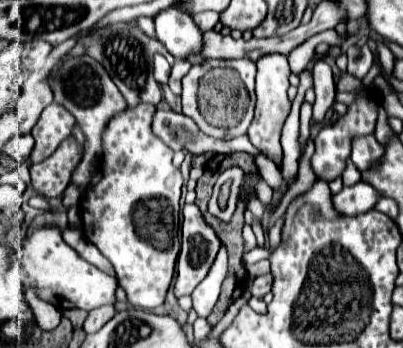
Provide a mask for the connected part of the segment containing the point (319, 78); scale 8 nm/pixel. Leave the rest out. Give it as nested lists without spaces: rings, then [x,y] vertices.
[[[318,61],[314,71],[312,71],[312,77],[314,77],[314,93],[316,93],[312,118],[315,121],[322,121],[326,111],[334,103],[334,95],[336,95],[334,75],[332,75],[332,69],[330,69],[330,65],[326,61]]]

